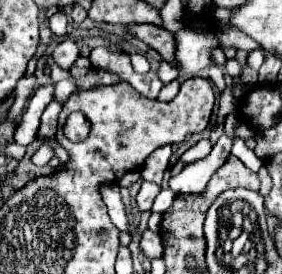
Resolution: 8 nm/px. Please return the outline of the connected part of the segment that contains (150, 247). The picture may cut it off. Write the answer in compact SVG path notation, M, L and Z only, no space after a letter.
M145 230L143 232L143 238L141 238L141 250L145 252L147 258L159 258L161 252L163 252L163 246L161 246L161 240L159 240L159 232L151 232L151 230Z

